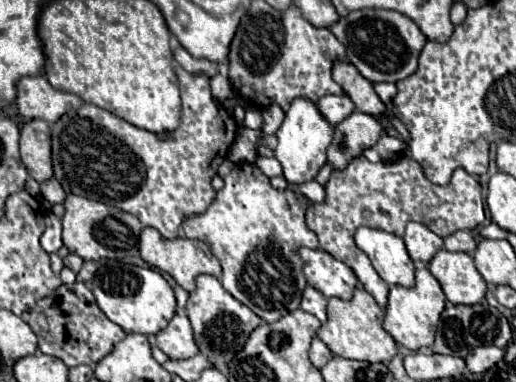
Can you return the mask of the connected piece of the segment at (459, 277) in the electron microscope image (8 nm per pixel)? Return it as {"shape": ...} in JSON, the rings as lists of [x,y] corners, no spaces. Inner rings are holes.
{"shape":[[[438,250],[430,260],[430,272],[452,304],[478,304],[484,300],[486,282],[470,254]]]}

